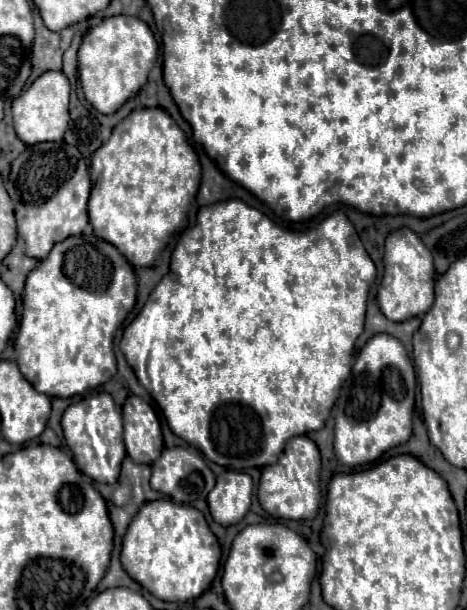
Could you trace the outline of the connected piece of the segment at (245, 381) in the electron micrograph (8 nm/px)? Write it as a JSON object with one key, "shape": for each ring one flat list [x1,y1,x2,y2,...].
{"shape":[[241,200,217,202,211,206,203,206,197,214,197,224,185,230,171,256,169,274,161,278,155,290,149,294,143,310,135,316,135,320,123,330,123,338,119,342,129,366,135,370,143,388,153,396,157,406,161,408,171,432,197,450,205,454,211,462,231,468,231,470,247,470,247,468,263,468,267,464,275,464,277,456,283,452,285,442,293,436,303,436,307,432,323,428,325,420,331,414,335,400,339,398,341,386,351,372,355,355,355,341,363,332,365,320,365,300,368,298,369,286,375,280,375,264,365,252,353,224,347,220,343,212,335,212,319,226,297,232,285,230,277,226,263,212,247,206]]}

